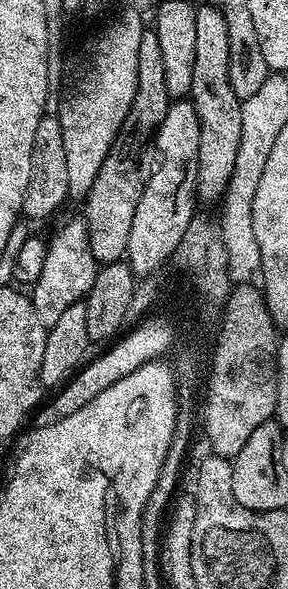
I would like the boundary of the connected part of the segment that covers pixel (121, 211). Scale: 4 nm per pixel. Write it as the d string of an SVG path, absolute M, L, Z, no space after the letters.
M153 30L143 31L140 52L136 54L136 94L132 98L132 106L128 106L128 114L100 166L100 174L96 174L96 182L92 182L89 194L84 197L88 246L99 265L111 264L125 257L128 234L132 234L132 217L146 185L147 152L171 103L172 97L166 93L164 86L160 44Z

